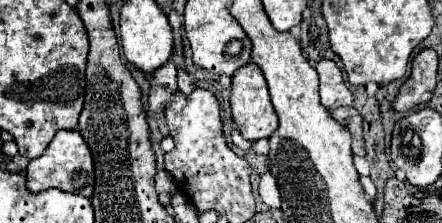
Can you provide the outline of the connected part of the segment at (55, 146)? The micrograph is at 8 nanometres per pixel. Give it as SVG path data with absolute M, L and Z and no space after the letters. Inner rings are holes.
M60 130L54 140L48 144L44 154L40 158L30 160L28 170L26 170L26 180L28 180L28 190L30 192L40 192L48 188L58 188L64 192L80 194L90 198L94 190L94 162L88 144L80 136L78 130Z

